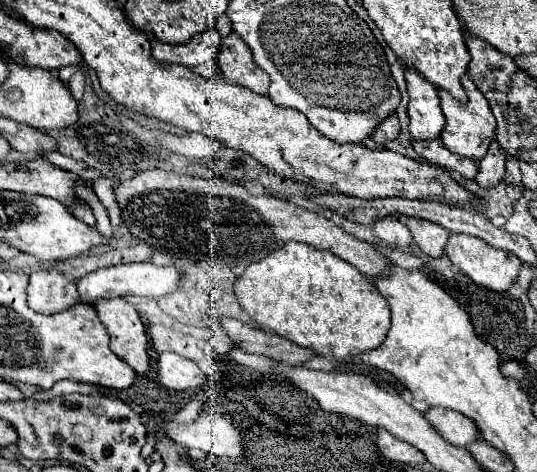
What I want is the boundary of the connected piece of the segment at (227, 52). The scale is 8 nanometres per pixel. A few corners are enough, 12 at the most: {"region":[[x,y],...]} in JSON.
{"region":[[235,31],[217,65],[229,83],[267,95],[269,75]]}

